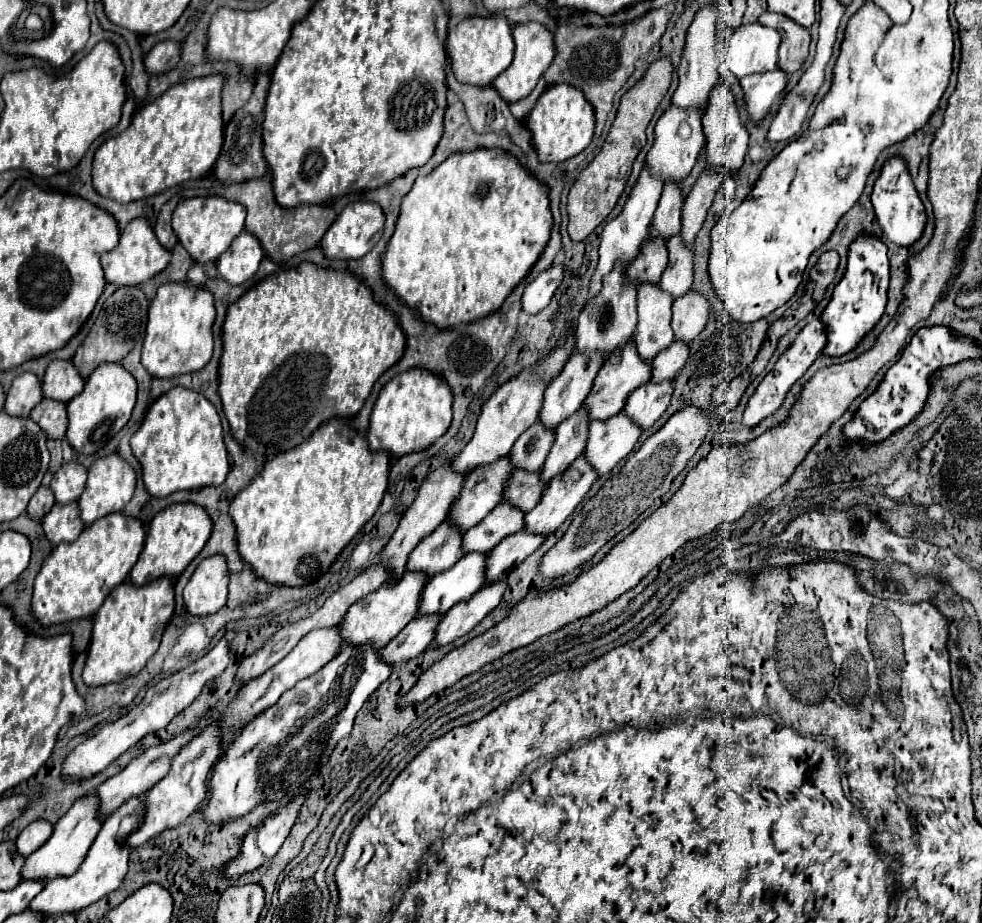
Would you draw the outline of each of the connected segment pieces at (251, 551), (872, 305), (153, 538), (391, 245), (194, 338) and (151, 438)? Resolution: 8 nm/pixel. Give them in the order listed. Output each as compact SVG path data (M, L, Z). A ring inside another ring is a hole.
M339 419L323 423L303 445L273 457L231 501L231 519L237 529L237 547L243 561L267 583L295 587L317 581L377 511L387 489L389 463L389 453L371 451L367 439L347 423Z
M861 235L851 243L849 263L843 279L835 285L833 297L821 315L827 325L827 345L821 355L841 357L859 345L859 341L877 324L883 314L883 303L887 301L889 287L889 259L887 245L873 237Z
M177 503L159 511L151 521L143 553L131 569L131 581L135 581L135 585L145 585L155 577L177 577L201 553L201 549L211 537L211 529L211 517L207 517L207 511L201 505Z
M475 149L475 151L467 151L467 153L451 153L435 171L431 171L425 177L417 177L413 189L405 195L405 199L401 203L401 215L397 219L395 233L389 239L387 251L383 255L383 263L381 263L383 265L383 271L381 271L383 281L393 289L393 293L407 307L417 311L423 317L423 321L429 321L439 329L447 329L457 323L471 323L475 319L483 319L483 317L495 313L495 309L499 309L499 305L515 289L515 285L529 273L529 269L535 265L535 261L539 259L541 251L545 249L545 245L549 241L551 225L553 225L553 217L549 211L547 185L543 185L543 181L539 181L531 171L521 167L519 161L515 159L515 155L505 153L503 149Z
M167 281L157 289L155 299L149 305L149 321L147 321L147 331L145 331L143 351L141 351L143 367L153 377L161 377L161 379L203 369L213 353L213 331L211 331L213 323L215 323L215 305L213 305L213 295L207 289L189 287L187 281Z
M173 387L153 401L141 427L131 437L131 449L143 467L143 481L153 497L221 485L229 473L229 455L215 407L201 393L185 387Z

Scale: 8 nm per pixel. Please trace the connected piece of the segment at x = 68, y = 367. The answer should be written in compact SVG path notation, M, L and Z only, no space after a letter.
M51 361L45 377L43 377L43 393L49 399L67 403L75 395L79 395L85 387L85 381L79 377L77 369L71 361Z

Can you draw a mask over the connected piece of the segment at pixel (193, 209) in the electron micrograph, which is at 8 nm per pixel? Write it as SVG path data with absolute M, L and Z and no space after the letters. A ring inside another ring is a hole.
M223 197L181 199L173 211L173 231L179 243L197 263L209 263L219 259L219 255L231 245L231 241L243 231L243 227L245 227L243 205L227 201Z

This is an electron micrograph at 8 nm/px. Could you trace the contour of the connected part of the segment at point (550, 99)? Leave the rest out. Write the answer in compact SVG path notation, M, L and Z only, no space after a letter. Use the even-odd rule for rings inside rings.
M567 83L551 85L537 99L533 111L527 117L527 127L533 135L533 147L537 147L537 155L541 163L565 161L585 147L589 147L593 131L595 131L595 109L583 97L581 89L575 89Z

